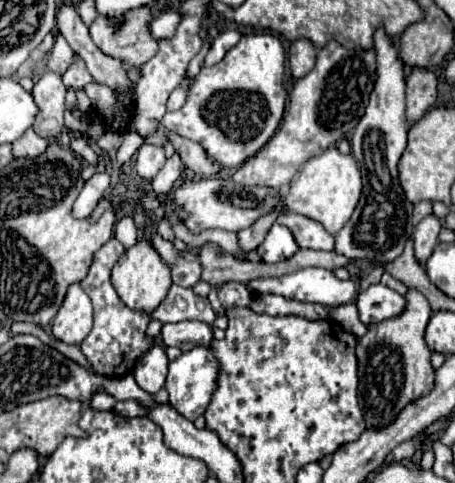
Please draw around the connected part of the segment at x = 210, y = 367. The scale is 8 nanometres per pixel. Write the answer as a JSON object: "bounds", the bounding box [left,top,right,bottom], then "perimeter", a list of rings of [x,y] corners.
{"bounds":[167,346,219,420],"perimeter":[[[197,346],[189,352],[183,352],[177,360],[173,360],[169,364],[169,376],[167,376],[167,392],[169,392],[169,404],[187,420],[195,420],[197,418],[197,410],[199,416],[207,410],[209,400],[217,388],[217,372],[219,372],[219,364],[217,358],[213,356],[211,348],[205,346]]]}

